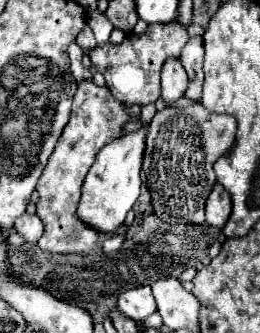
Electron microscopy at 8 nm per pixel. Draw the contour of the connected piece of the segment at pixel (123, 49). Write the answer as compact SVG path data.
M178 22L168 24L154 24L148 26L144 34L128 34L122 44L112 46L104 44L90 52L92 64L98 72L106 78L106 86L110 88L112 96L126 106L150 104L156 102L160 96L160 68L168 58L178 58L184 44L188 42L188 32Z

